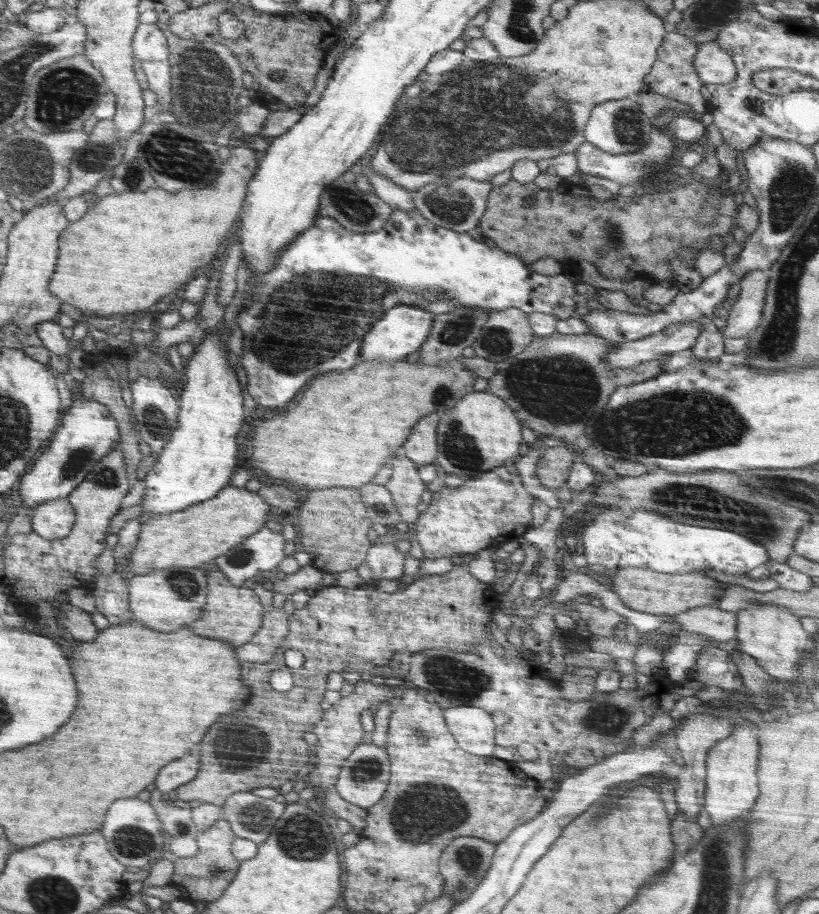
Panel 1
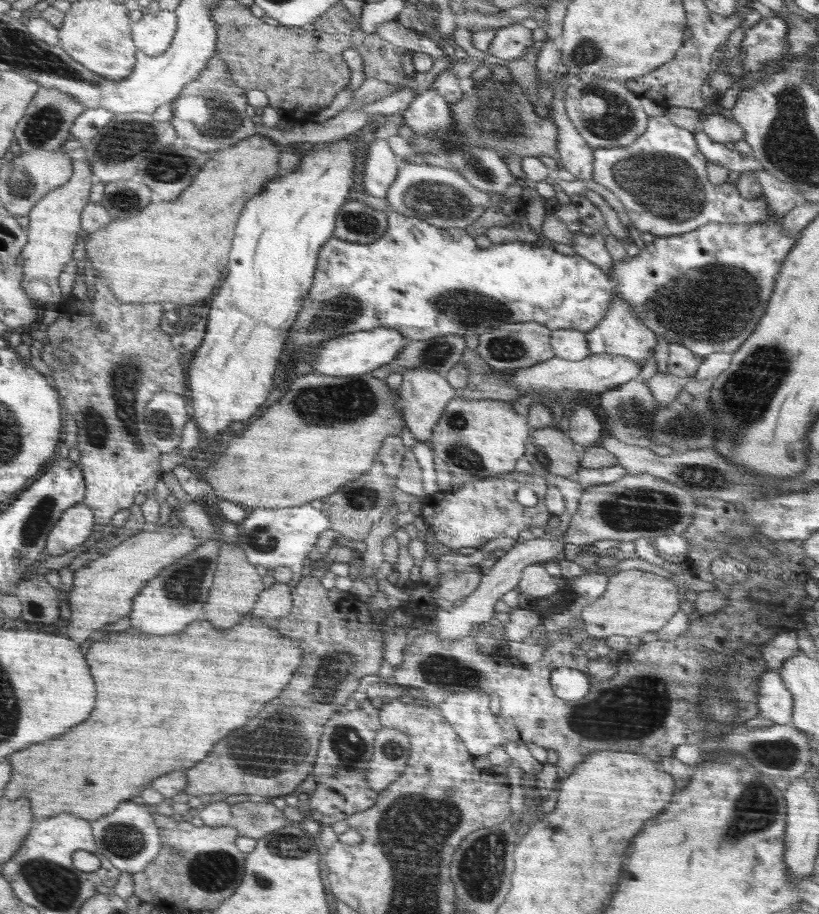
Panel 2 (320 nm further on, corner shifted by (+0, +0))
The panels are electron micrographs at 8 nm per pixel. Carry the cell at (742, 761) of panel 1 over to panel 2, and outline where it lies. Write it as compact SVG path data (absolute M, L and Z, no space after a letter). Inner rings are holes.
M769 669L760 676L758 715L765 716L776 725L788 725L793 717L793 696L778 674L778 671Z

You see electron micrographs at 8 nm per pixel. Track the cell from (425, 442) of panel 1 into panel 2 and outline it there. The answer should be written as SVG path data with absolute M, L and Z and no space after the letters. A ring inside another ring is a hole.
M418 367L405 370L402 374L403 381L398 392L401 400L404 400L403 416L414 438L426 443L432 438L433 428L437 426L445 408L457 396L457 390L446 377L433 369Z

